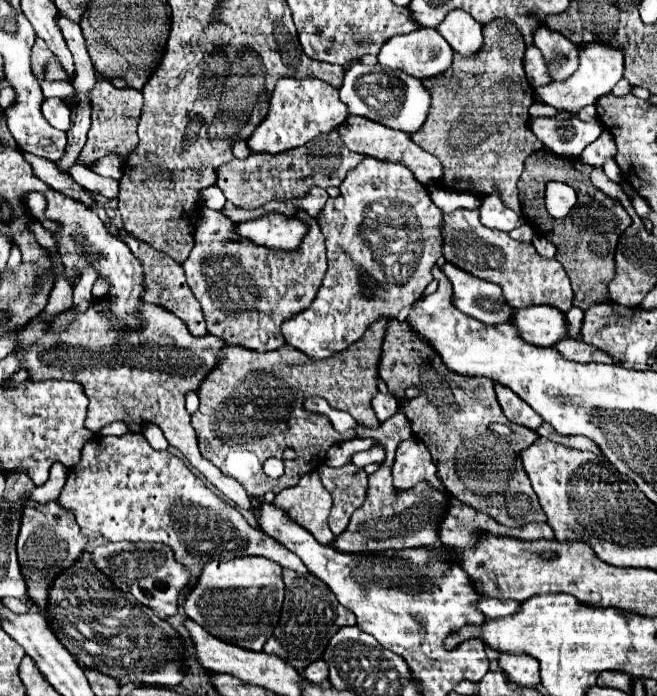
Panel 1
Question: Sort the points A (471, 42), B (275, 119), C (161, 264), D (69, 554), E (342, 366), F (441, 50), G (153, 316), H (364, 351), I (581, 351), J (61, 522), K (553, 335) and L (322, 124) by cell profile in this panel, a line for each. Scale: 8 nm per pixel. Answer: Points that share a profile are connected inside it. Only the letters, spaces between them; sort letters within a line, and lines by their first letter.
A
B L
C
D J
E H
F
G
I
K

